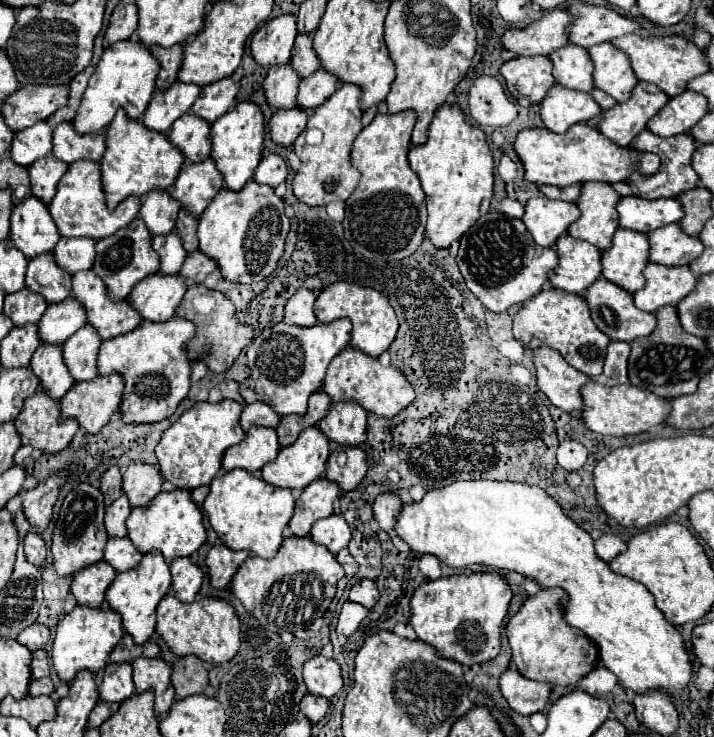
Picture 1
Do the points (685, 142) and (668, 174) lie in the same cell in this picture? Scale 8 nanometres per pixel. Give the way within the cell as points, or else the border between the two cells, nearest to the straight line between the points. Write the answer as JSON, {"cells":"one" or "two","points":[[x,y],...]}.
{"cells":"one","points":[[676,159]]}

